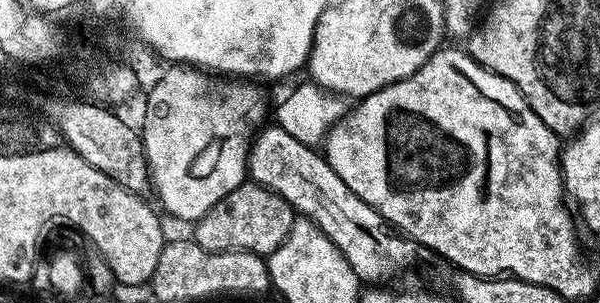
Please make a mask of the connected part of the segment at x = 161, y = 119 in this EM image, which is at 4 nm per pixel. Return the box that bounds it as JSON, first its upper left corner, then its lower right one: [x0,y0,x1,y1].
[139,65,271,223]

